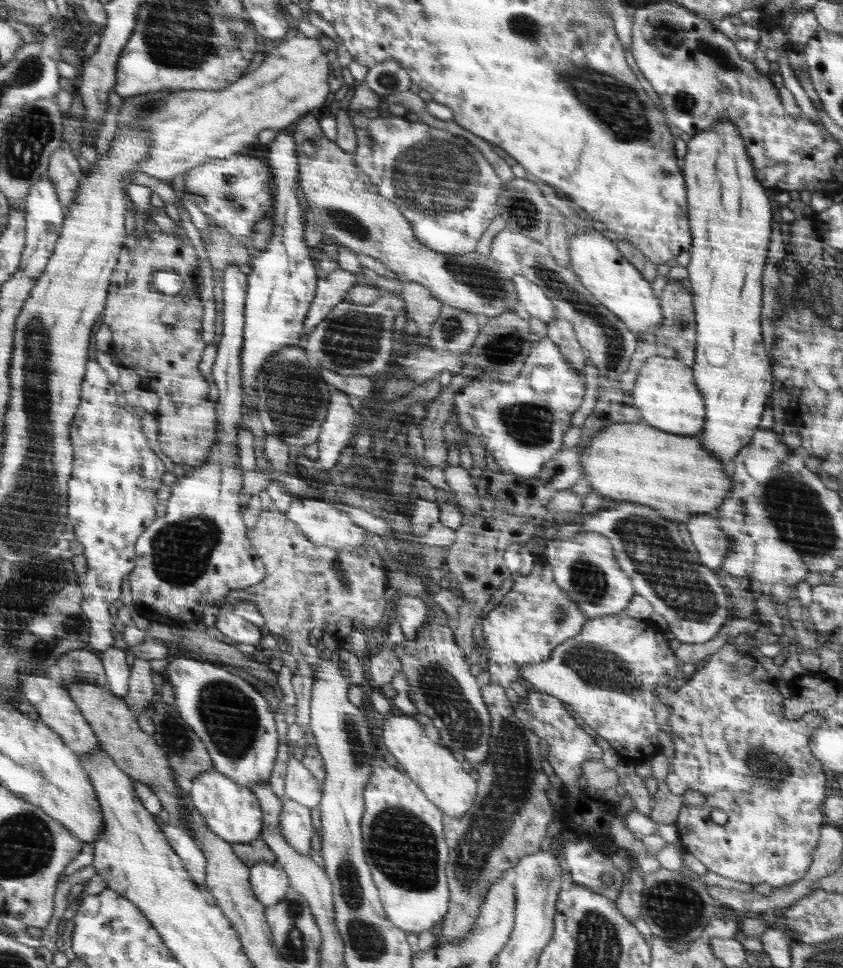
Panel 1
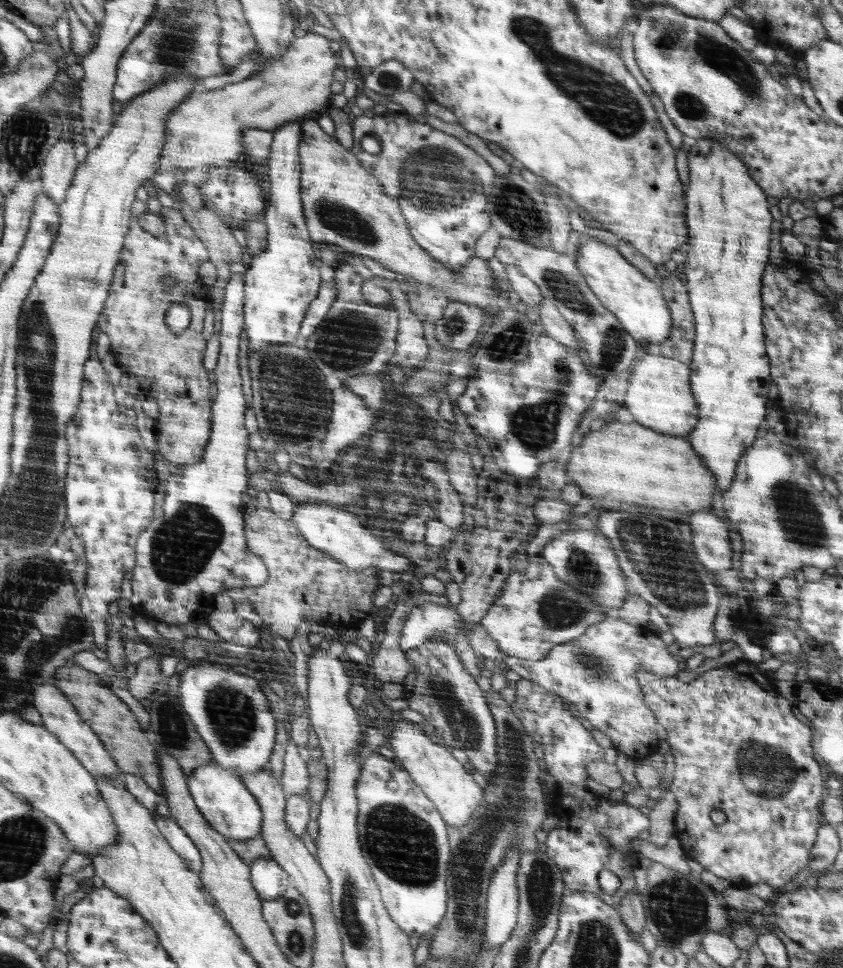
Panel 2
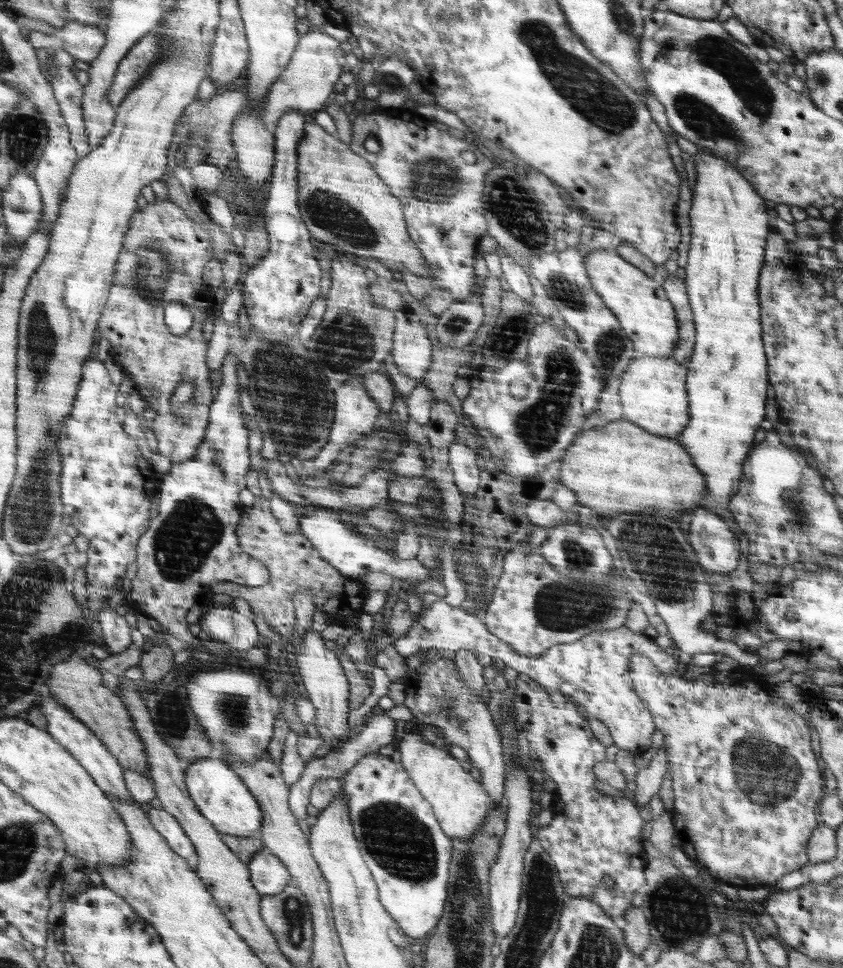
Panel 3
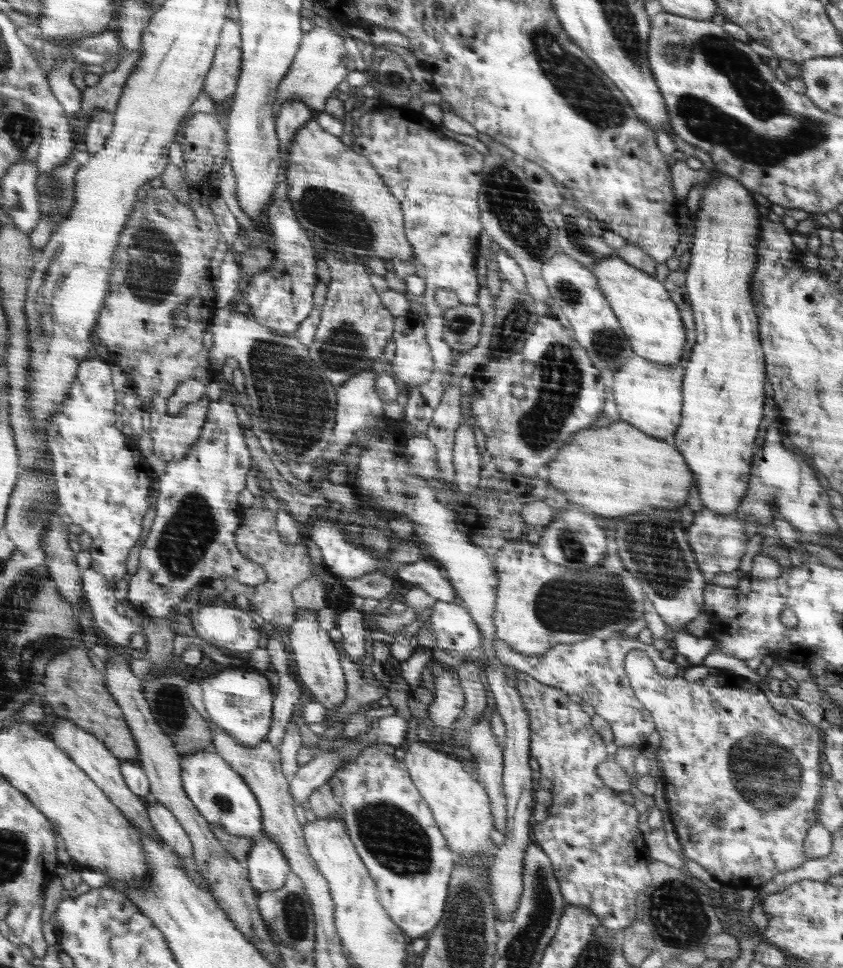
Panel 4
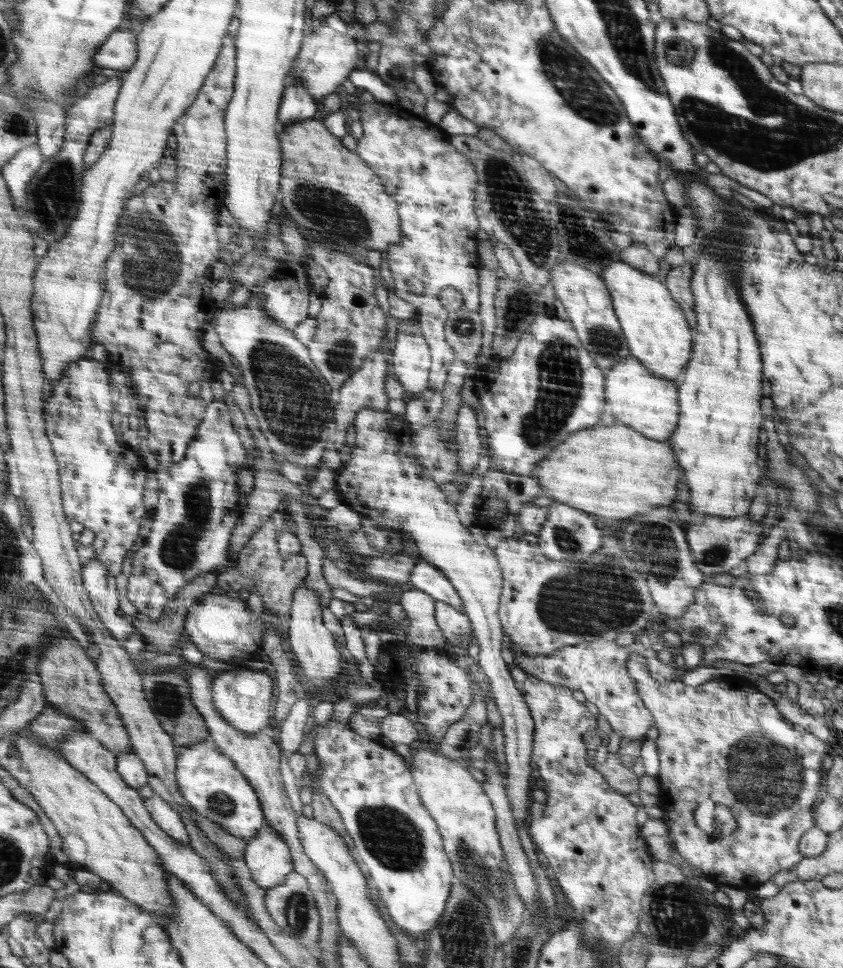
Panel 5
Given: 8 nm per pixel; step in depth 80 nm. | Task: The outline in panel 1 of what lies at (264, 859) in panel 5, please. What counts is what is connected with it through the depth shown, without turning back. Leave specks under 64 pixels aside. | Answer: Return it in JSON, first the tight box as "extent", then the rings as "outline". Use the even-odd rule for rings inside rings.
{"extent":[250,863,290,906],"outline":[[[256,863],[250,866],[251,887],[264,906],[281,901],[290,888],[287,874],[275,863]]]}

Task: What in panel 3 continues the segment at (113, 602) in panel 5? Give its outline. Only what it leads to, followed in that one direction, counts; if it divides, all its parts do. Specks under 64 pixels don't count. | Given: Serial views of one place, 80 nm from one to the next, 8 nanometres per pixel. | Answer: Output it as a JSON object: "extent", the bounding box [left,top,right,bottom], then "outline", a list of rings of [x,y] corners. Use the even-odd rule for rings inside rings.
{"extent":[97,602,130,656],"outline":[[[106,602],[99,610],[97,621],[103,632],[101,644],[111,655],[116,656],[130,646],[130,626],[124,616],[116,613],[115,609],[110,607],[109,602]]]}

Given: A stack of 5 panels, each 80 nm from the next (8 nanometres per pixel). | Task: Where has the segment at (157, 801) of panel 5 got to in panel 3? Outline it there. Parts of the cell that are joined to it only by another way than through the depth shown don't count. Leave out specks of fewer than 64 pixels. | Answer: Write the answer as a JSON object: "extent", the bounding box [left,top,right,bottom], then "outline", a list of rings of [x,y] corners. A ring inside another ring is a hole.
{"extent":[147,806,199,868],"outline":[[[150,806],[147,816],[150,816],[151,823],[164,837],[164,840],[167,840],[171,848],[181,857],[184,857],[184,860],[187,860],[191,868],[198,866],[199,857],[195,851],[195,845],[192,844],[190,837],[186,836],[182,825],[175,816],[172,816],[172,813],[168,813],[162,808]]]}

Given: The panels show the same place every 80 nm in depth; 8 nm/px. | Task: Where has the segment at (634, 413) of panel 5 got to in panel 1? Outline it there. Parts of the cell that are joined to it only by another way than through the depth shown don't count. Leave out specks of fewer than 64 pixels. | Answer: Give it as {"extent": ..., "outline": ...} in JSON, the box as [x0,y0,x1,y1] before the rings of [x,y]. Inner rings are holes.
{"extent":[631,356,706,434],"outline":[[[663,356],[649,358],[637,372],[631,391],[633,405],[640,411],[642,422],[672,434],[696,434],[704,426],[706,402],[695,384],[694,370],[683,361]]]}

